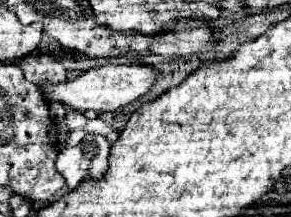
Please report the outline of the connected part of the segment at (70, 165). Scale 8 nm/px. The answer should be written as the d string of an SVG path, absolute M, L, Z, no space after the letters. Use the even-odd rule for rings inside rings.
M88 134L78 146L64 148L58 154L56 170L66 178L70 190L84 178L100 178L108 168L110 144L100 134Z

